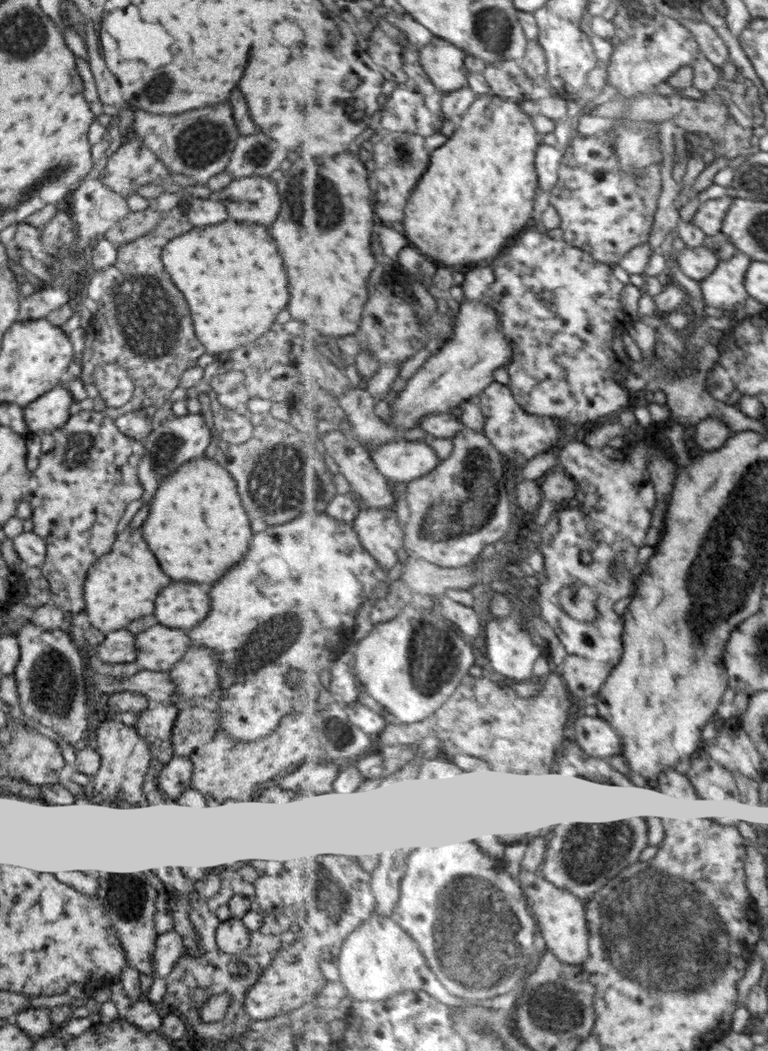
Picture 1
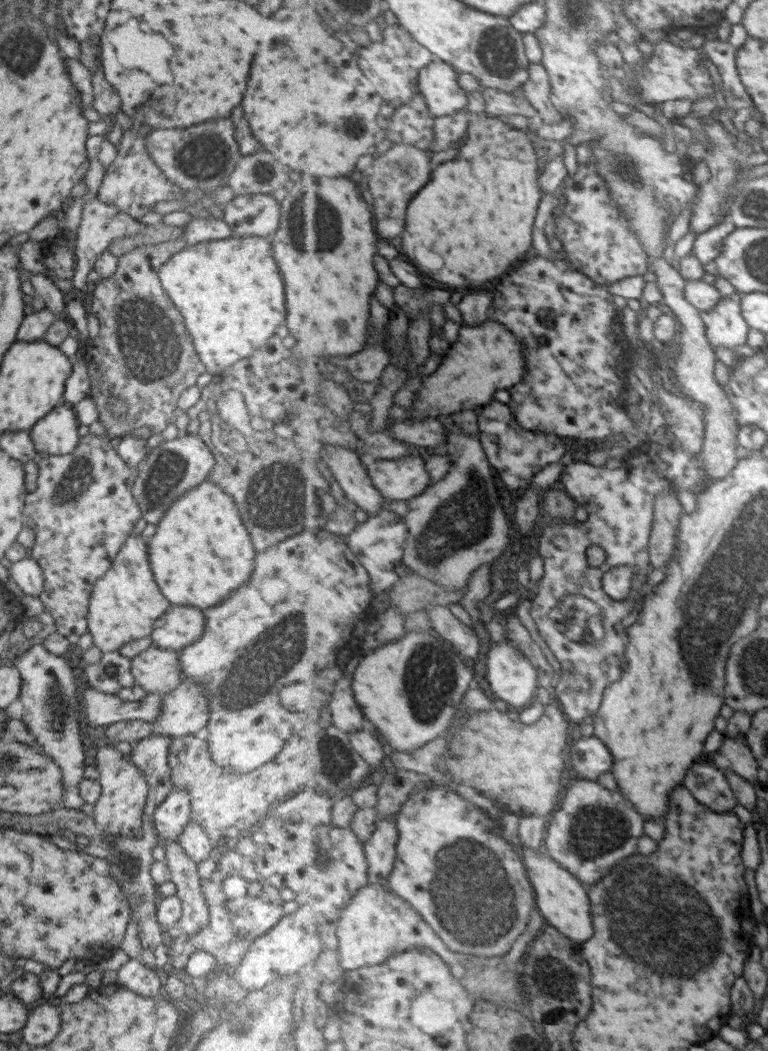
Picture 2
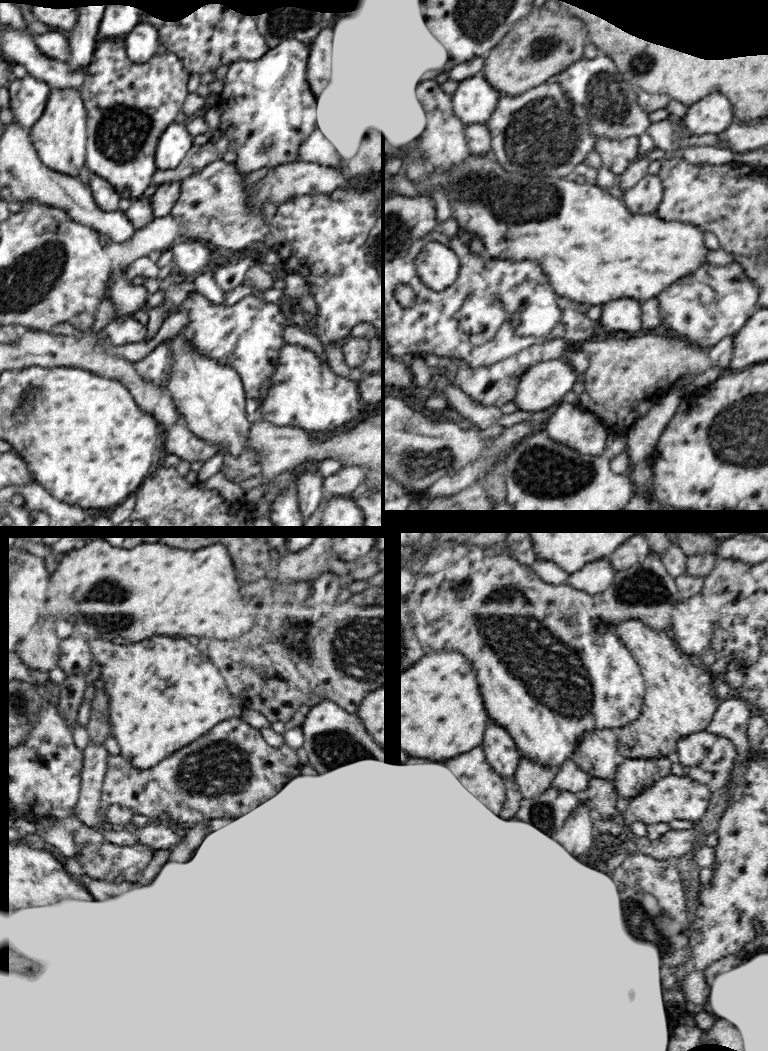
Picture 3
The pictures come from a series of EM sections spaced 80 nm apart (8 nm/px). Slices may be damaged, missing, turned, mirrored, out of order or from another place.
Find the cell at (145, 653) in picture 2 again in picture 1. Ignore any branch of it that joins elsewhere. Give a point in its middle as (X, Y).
(158, 648)

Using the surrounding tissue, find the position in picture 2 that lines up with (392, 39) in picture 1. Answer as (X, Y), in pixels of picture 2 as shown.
(392, 57)

